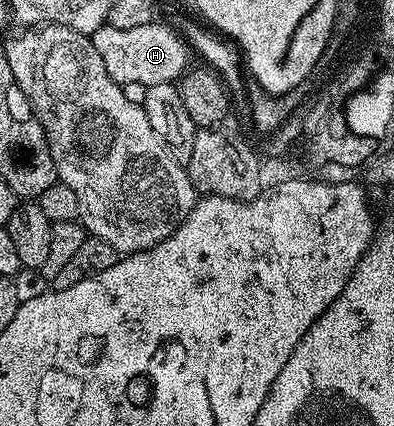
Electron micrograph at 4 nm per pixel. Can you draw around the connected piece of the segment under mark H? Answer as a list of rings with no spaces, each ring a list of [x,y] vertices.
[[[166,23],[132,27],[128,31],[104,24],[92,34],[92,40],[96,55],[104,59],[104,71],[108,71],[110,78],[120,86],[126,83],[146,86],[165,81],[174,83],[192,65],[192,53],[186,41]]]

